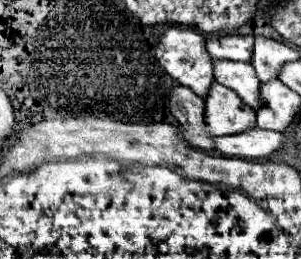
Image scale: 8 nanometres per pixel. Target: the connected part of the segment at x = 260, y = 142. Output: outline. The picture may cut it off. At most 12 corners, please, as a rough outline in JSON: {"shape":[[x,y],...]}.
{"shape":[[254,127],[214,137],[226,157],[268,159],[284,135]]}

